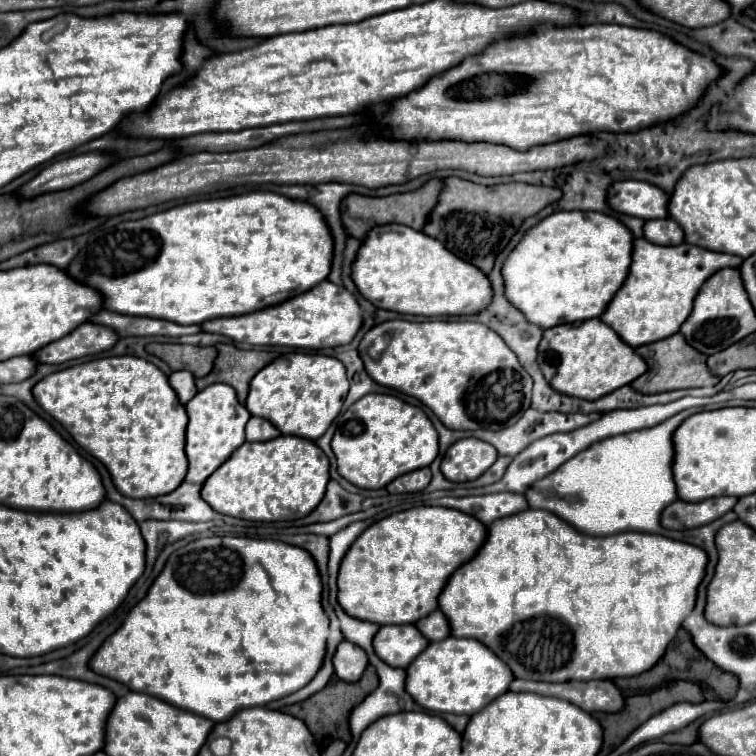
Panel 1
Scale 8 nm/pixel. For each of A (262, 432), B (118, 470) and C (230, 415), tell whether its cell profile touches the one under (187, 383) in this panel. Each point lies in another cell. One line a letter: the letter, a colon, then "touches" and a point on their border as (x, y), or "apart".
A: apart
B: touches (175, 392)
C: touches (191, 397)

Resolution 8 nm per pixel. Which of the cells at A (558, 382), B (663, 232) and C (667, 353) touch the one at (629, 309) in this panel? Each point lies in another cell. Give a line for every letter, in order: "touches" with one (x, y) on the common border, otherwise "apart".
A: touches (616, 332)
B: touches (661, 244)
C: touches (657, 340)

